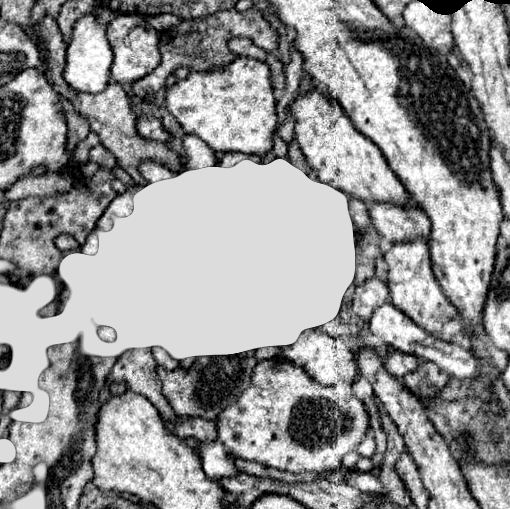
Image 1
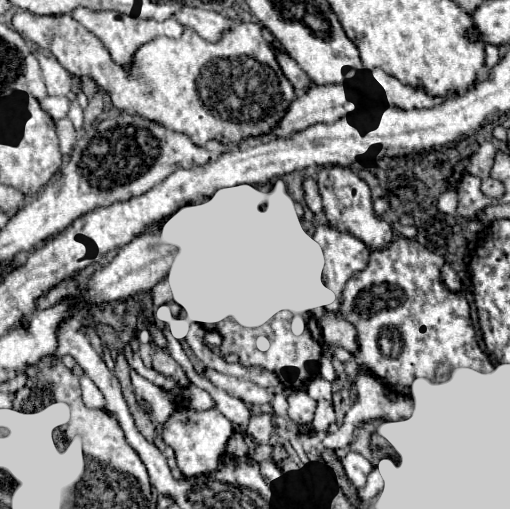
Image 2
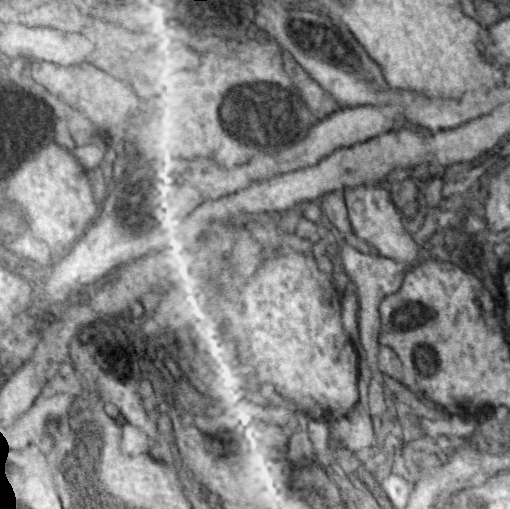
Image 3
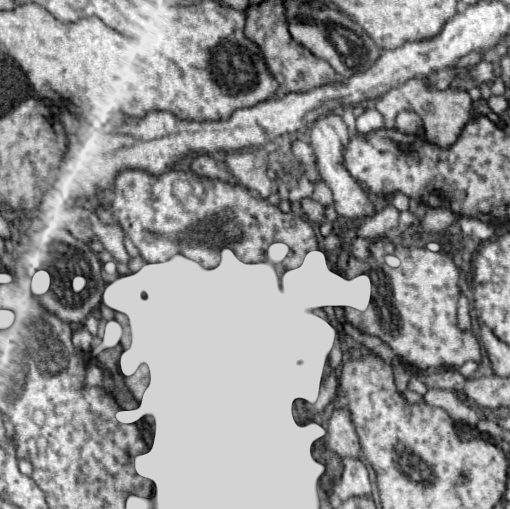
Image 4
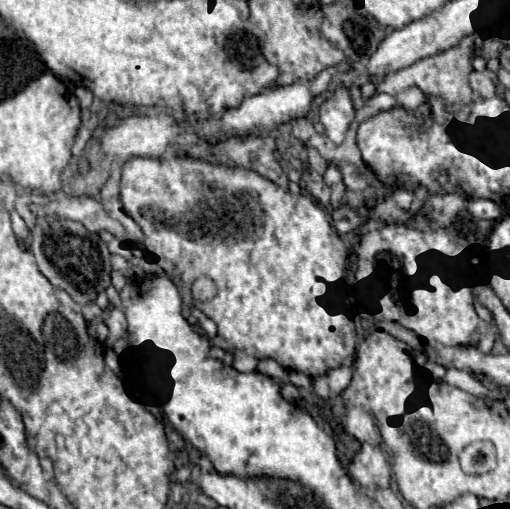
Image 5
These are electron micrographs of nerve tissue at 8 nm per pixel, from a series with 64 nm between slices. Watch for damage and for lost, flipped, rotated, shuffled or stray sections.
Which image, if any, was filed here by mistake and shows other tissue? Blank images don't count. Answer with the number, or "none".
1

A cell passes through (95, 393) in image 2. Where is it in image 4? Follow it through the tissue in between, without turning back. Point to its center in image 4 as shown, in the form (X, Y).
(94, 373)

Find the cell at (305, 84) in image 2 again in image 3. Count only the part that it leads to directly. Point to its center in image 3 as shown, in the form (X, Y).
(322, 103)

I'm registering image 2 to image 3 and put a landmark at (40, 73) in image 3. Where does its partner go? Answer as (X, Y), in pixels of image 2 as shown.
(14, 20)

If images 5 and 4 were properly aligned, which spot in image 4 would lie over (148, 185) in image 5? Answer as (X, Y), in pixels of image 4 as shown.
(137, 195)

